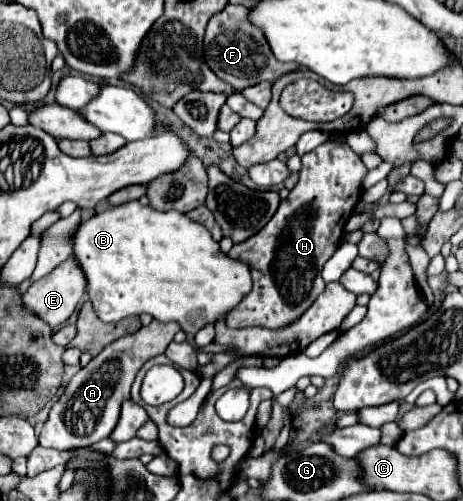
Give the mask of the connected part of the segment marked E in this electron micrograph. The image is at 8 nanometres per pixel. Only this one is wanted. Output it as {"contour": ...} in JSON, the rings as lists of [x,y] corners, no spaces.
{"contour":[[[70,257],[70,259],[66,259],[62,265],[58,265],[58,269],[54,269],[52,275],[48,275],[48,277],[32,283],[32,285],[28,287],[28,291],[22,295],[22,303],[24,303],[24,307],[26,307],[30,313],[34,313],[36,317],[40,317],[40,319],[42,319],[44,323],[48,323],[52,329],[58,329],[58,327],[62,327],[62,325],[68,321],[68,317],[74,313],[74,309],[76,309],[78,301],[82,299],[84,291],[86,291],[84,273],[76,267],[74,259]]]}

